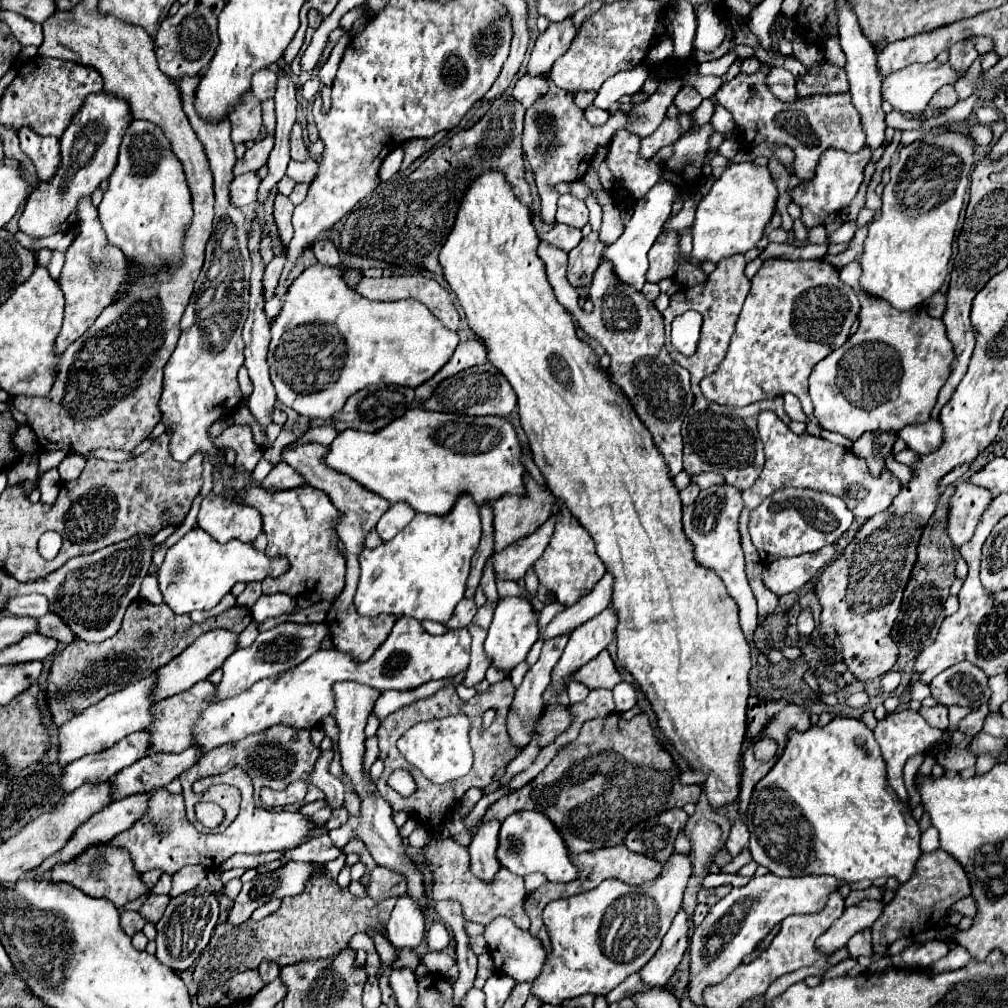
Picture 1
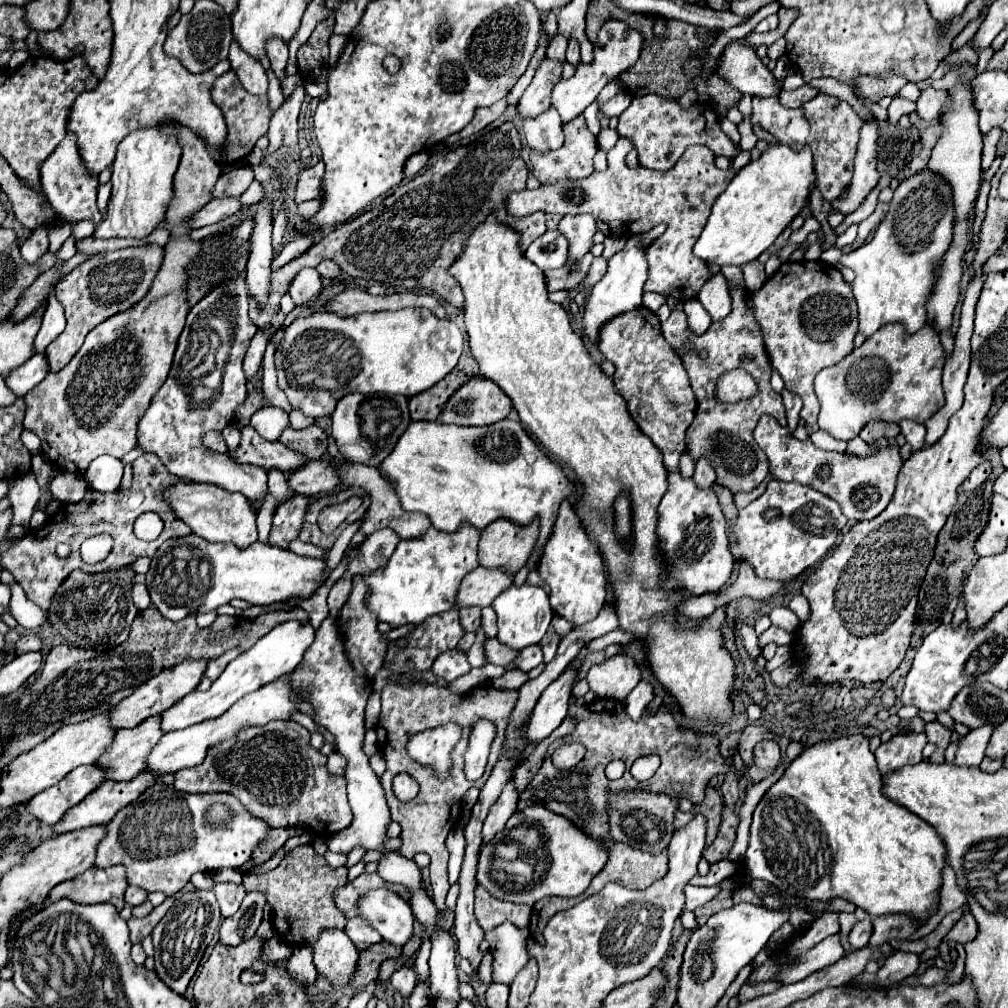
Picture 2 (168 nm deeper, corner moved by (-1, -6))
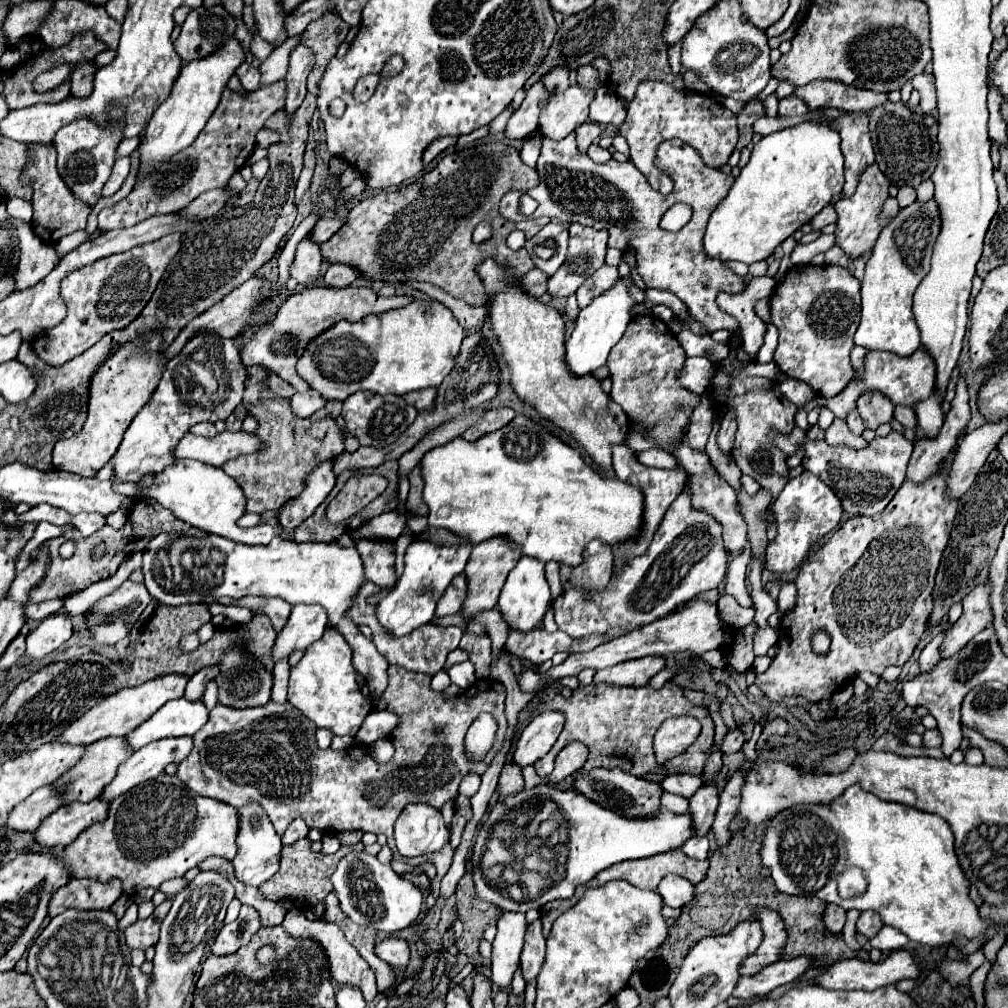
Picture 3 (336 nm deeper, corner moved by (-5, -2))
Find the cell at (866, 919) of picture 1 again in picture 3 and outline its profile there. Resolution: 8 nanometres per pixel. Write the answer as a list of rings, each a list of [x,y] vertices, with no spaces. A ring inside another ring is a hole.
[[[799,956],[795,960],[773,962],[773,964],[765,966],[759,974],[741,976],[735,990],[733,990],[733,996],[735,998],[753,998],[753,996],[769,994],[777,986],[793,982],[807,968],[811,968],[811,960],[805,958],[805,956]]]

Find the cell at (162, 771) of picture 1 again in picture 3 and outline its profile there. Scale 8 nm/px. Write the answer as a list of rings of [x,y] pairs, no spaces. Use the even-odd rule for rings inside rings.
[[[101,798],[87,802],[87,804],[73,802],[69,806],[59,808],[51,816],[47,816],[37,826],[33,836],[37,842],[41,842],[47,848],[65,848],[85,828],[89,828],[91,824],[99,820],[105,820],[107,812],[109,812],[109,804]]]

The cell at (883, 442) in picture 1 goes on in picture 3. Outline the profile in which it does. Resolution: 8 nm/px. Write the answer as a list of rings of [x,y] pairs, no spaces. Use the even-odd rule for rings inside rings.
[[[865,390],[861,394],[861,398],[857,398],[857,410],[865,422],[865,428],[869,428],[869,430],[877,430],[877,426],[891,422],[893,408],[895,408],[895,404],[889,398],[881,396],[881,392]]]

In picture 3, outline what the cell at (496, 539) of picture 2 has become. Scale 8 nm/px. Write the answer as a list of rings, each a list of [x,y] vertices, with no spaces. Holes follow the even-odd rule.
[[[491,538],[487,542],[473,546],[473,552],[471,552],[467,566],[465,566],[465,572],[463,572],[467,578],[467,586],[469,586],[465,604],[461,608],[461,616],[465,620],[471,620],[477,614],[497,606],[497,596],[501,594],[501,588],[505,584],[505,576],[509,574],[509,568],[513,568],[513,564],[517,564],[519,558],[521,558],[521,552],[511,550],[507,540],[503,540],[503,538]]]

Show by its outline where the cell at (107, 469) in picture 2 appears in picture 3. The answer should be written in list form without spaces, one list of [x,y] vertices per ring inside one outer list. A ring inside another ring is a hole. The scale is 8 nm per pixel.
[[[175,460],[169,468],[153,476],[153,482],[149,486],[139,488],[139,484],[129,482],[115,482],[113,490],[125,496],[139,496],[139,492],[147,498],[153,498],[161,502],[165,508],[169,508],[179,520],[189,522],[195,528],[201,528],[209,534],[217,534],[241,544],[269,544],[269,540],[275,536],[275,530],[271,524],[259,524],[255,528],[239,528],[235,522],[245,514],[245,496],[241,488],[235,484],[231,476],[227,476],[221,468],[201,464],[197,460]]]

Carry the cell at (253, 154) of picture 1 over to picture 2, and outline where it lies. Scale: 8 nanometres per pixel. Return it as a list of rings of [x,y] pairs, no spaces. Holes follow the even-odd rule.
[[[243,166],[243,168],[231,168],[225,174],[221,174],[221,178],[217,180],[215,188],[213,188],[213,196],[215,198],[223,198],[223,196],[241,196],[249,184],[255,180],[253,174],[253,166]]]

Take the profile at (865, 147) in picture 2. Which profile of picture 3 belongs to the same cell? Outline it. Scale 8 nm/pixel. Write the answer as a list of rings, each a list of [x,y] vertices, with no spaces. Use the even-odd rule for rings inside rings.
[[[873,164],[861,176],[857,192],[851,198],[839,198],[839,202],[835,202],[835,210],[839,216],[837,228],[835,228],[835,244],[839,248],[843,248],[851,260],[855,260],[855,258],[867,260],[873,252],[873,244],[877,242],[877,236],[893,220],[893,218],[879,218],[887,198],[889,198],[889,180],[879,170],[879,166]]]

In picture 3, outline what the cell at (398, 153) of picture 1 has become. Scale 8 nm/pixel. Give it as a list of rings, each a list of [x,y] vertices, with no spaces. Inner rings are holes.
[[[445,136],[445,138],[437,138],[427,150],[425,150],[425,154],[423,154],[423,162],[425,162],[425,166],[435,158],[435,156],[439,156],[445,148],[449,148],[449,146],[455,146],[457,144],[457,138],[453,138],[453,136]]]

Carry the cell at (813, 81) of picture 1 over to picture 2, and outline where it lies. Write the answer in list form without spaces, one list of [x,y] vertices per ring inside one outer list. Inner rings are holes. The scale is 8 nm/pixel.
[[[795,88],[795,90],[783,90],[781,94],[779,94],[779,102],[783,104],[783,106],[787,106],[787,108],[799,108],[799,106],[803,106],[807,100],[811,100],[811,98],[815,98],[815,94],[819,94],[819,90],[817,88]]]

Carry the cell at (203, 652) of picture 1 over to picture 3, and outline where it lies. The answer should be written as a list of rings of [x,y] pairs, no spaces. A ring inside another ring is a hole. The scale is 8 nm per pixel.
[[[169,674],[169,676],[161,676],[157,680],[149,680],[137,688],[125,688],[115,692],[113,696],[101,700],[101,704],[95,704],[95,708],[89,708],[89,712],[81,714],[77,720],[73,720],[73,724],[69,724],[69,728],[57,738],[57,742],[61,744],[93,744],[101,738],[109,738],[109,736],[125,736],[129,734],[133,728],[141,726],[145,720],[149,720],[163,704],[167,704],[173,698],[181,698],[187,686],[187,678],[185,676],[177,676],[177,674]]]

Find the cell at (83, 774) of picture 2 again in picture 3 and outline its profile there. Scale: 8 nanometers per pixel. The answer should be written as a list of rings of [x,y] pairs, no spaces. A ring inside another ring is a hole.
[[[43,786],[35,790],[25,802],[13,808],[13,812],[5,822],[5,828],[15,832],[33,832],[43,818],[47,818],[51,812],[59,808],[59,804],[61,804],[59,796],[51,792],[49,786]]]

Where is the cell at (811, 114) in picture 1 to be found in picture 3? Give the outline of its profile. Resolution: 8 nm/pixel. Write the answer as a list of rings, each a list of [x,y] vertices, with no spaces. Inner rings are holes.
[[[855,114],[845,116],[839,120],[829,120],[837,124],[835,128],[841,132],[841,150],[845,156],[845,188],[843,196],[853,196],[859,176],[865,172],[865,168],[873,166],[875,152],[869,131],[869,118],[867,114]]]

